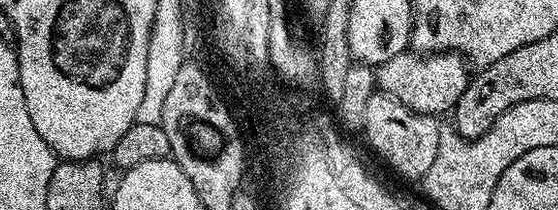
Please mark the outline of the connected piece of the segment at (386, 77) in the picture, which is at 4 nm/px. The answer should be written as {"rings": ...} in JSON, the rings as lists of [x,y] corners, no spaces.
{"rings":[[[406,51],[376,66],[375,85],[382,93],[397,96],[411,111],[430,115],[448,114],[459,103],[463,91],[469,86],[471,73],[460,53],[434,53],[422,55]]]}

